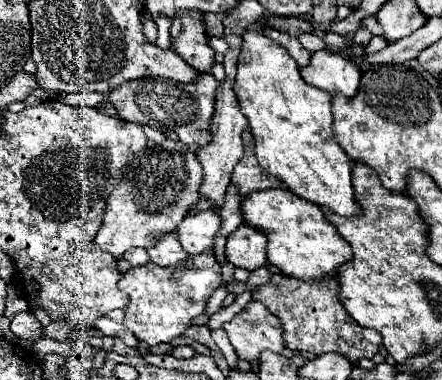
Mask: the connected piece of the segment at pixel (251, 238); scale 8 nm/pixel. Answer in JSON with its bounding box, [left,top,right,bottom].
[226,223,268,271]

